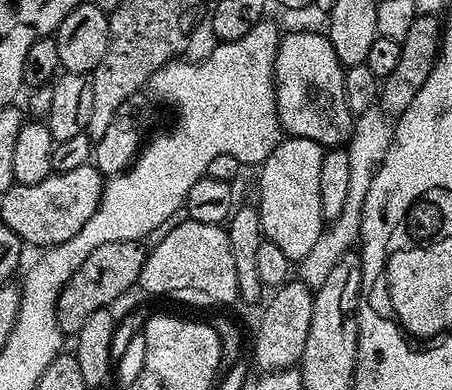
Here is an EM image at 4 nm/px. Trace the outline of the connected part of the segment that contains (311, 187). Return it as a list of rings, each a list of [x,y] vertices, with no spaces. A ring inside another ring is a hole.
[[[286,135],[275,149],[265,154],[266,162],[258,173],[256,208],[262,224],[262,236],[276,243],[291,263],[306,258],[324,228],[320,211],[320,163],[323,152],[324,146],[312,139]]]

